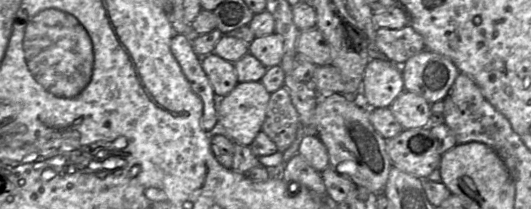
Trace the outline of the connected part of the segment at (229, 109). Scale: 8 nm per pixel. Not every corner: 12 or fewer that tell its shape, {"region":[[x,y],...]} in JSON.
{"region":[[240,82],[218,98],[217,123],[250,146],[262,130],[270,93]]}

